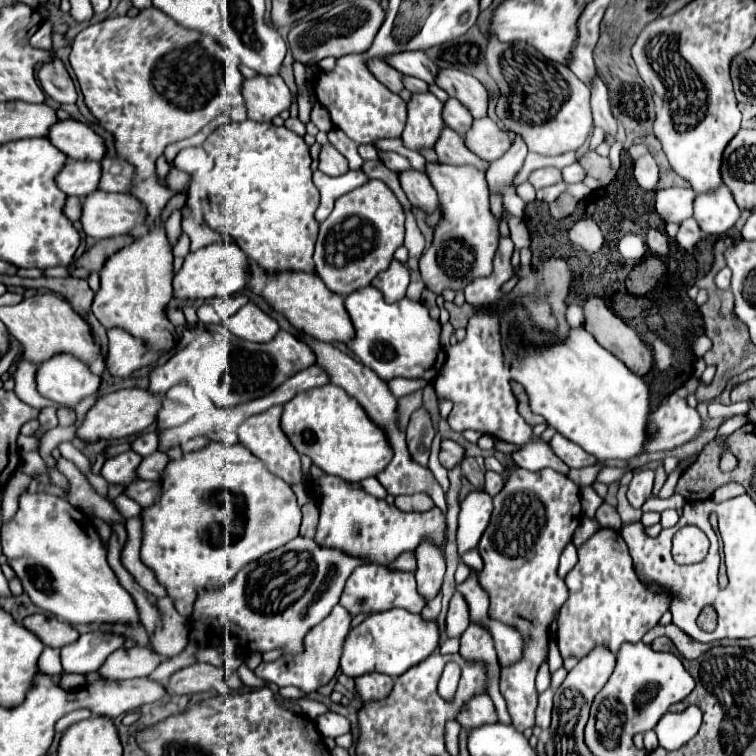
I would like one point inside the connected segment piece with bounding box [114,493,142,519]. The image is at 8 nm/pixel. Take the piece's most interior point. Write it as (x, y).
(128, 507)

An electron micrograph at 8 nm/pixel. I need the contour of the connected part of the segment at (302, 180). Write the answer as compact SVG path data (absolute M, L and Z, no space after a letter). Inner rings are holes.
M230 121L220 125L210 137L204 141L206 153L214 159L214 169L202 181L206 189L208 209L204 211L204 221L224 235L230 235L238 247L260 265L268 275L280 275L284 271L302 271L314 273L314 243L318 237L320 223L314 219L314 211L320 201L320 193L312 183L312 157L310 147L304 143L300 135L290 131L288 127L276 127L272 121Z

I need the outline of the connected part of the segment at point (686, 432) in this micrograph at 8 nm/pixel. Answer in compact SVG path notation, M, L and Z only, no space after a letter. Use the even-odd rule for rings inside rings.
M676 393L662 399L660 407L654 411L654 421L654 427L658 427L658 439L650 443L650 453L680 447L704 431L700 413Z

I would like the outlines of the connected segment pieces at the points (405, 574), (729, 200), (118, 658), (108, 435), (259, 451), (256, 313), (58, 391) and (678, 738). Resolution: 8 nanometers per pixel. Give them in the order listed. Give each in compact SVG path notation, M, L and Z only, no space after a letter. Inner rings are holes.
M360 565L354 569L350 579L346 581L344 593L340 597L340 605L354 617L354 615L370 615L388 611L394 607L404 607L412 613L420 613L426 607L426 597L420 595L416 587L416 579L412 571L400 571L400 569L388 569L384 565Z
M722 187L722 191L699 194L694 200L693 216L706 236L720 237L728 233L740 215L742 211L728 187Z
M120 647L108 655L108 659L102 663L102 667L96 673L108 679L144 677L144 675L150 675L162 663L162 659L164 657L156 655L152 649Z
M120 389L108 393L106 397L98 399L94 407L88 411L84 425L78 429L78 437L92 443L96 439L122 439L144 431L158 419L158 409L162 407L162 393L154 393L150 389Z
M282 405L270 407L264 413L258 413L250 419L246 419L240 427L238 427L238 437L240 443L250 449L258 459L264 461L266 469L274 475L278 475L280 479L284 479L288 485L296 485L302 481L302 463L300 463L300 455L298 451L292 447L290 439L286 437L286 433L282 431L280 425L280 417L282 417Z
M246 303L246 307L234 313L226 325L232 335L254 343L266 343L280 331L278 323L254 303Z
M56 355L38 367L36 383L40 395L66 409L74 409L84 397L100 391L102 377L94 375L74 355Z
M690 705L686 711L682 713L666 713L662 717L662 721L658 721L658 741L664 749L678 749L684 743L688 743L700 729L702 723L702 711L694 705Z

